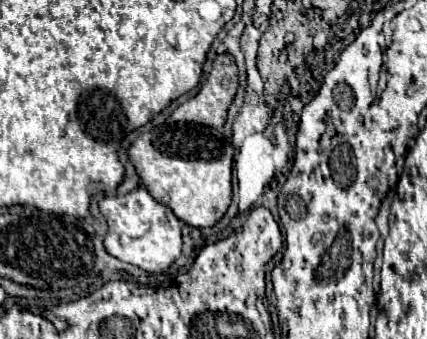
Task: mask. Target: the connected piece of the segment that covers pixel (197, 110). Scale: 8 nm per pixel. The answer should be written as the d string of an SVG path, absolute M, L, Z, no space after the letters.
M218 55L212 63L212 71L200 91L182 103L174 113L174 121L200 123L208 127L222 127L226 111L238 89L238 69L230 55Z

